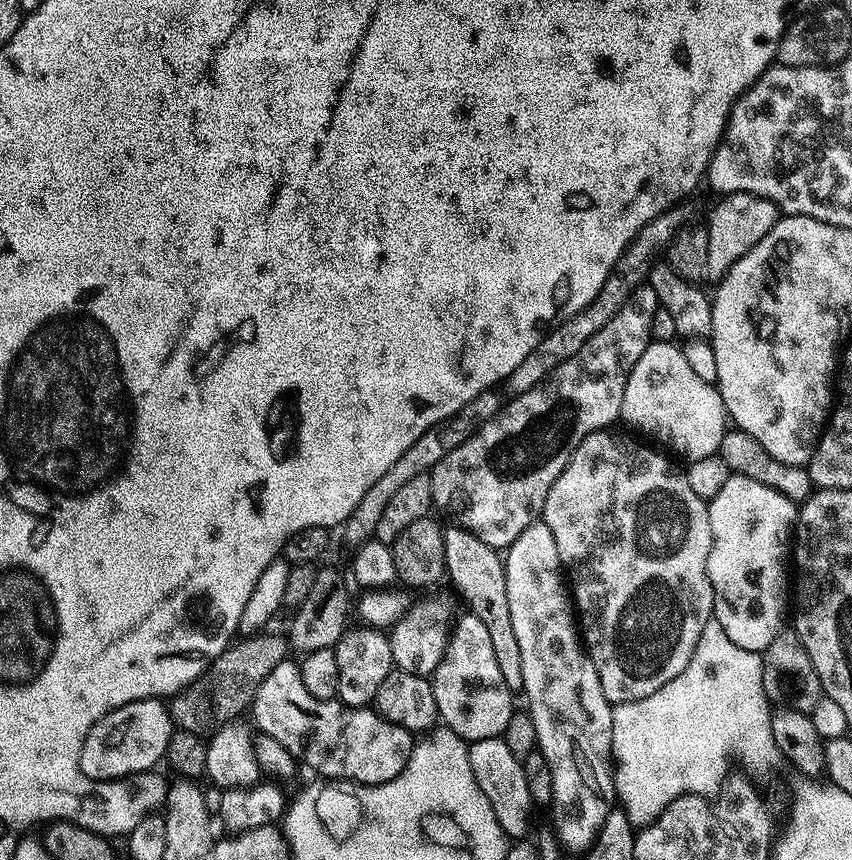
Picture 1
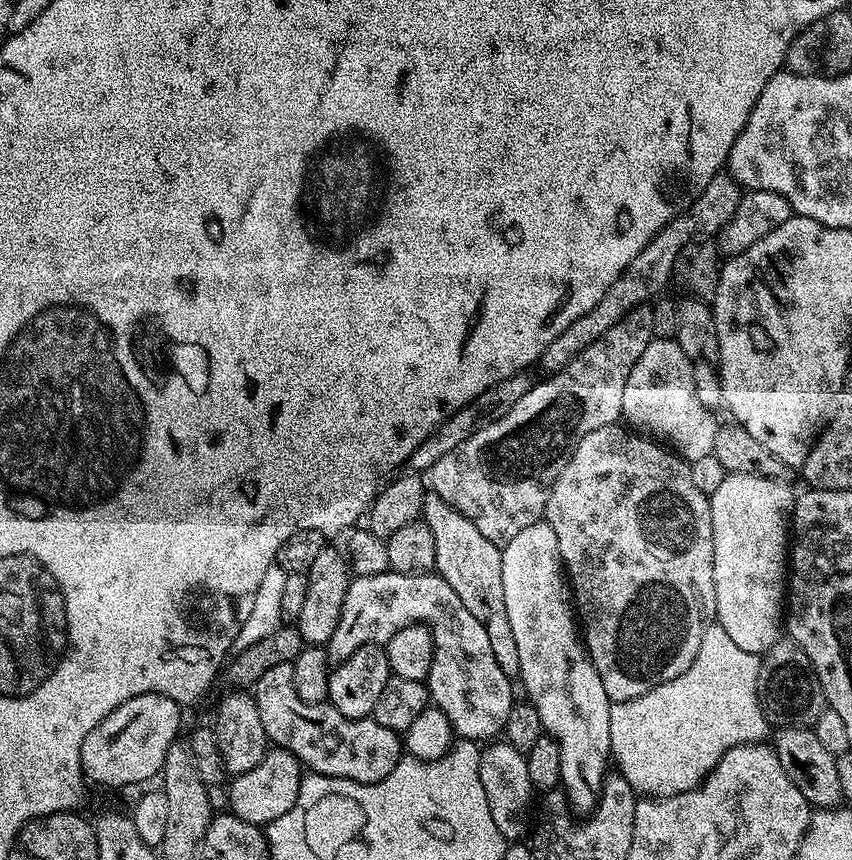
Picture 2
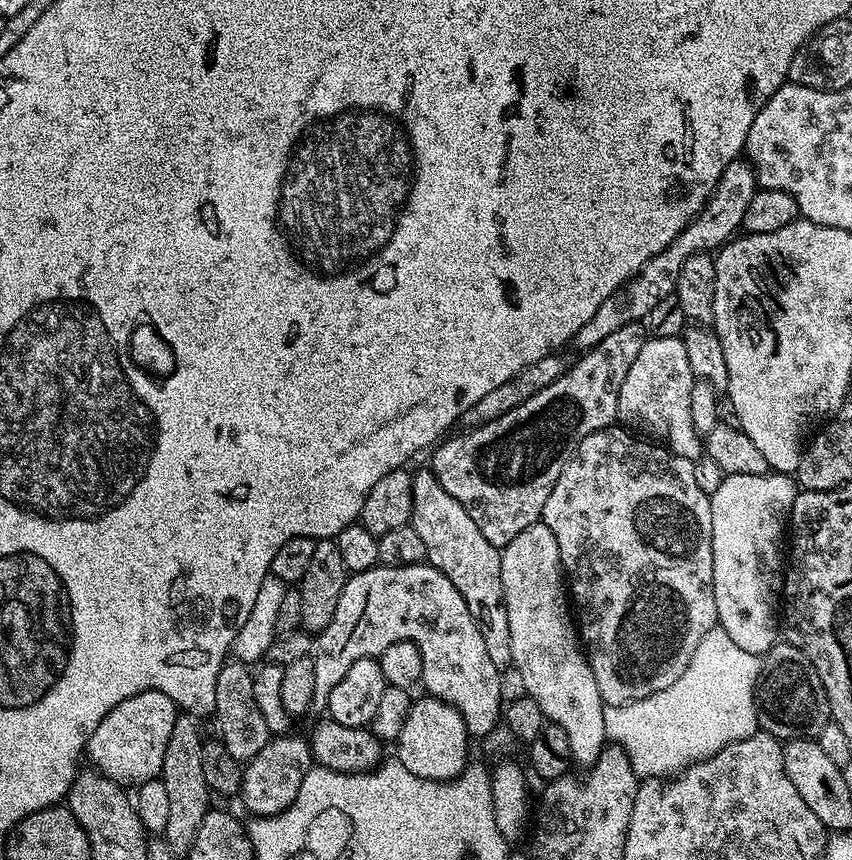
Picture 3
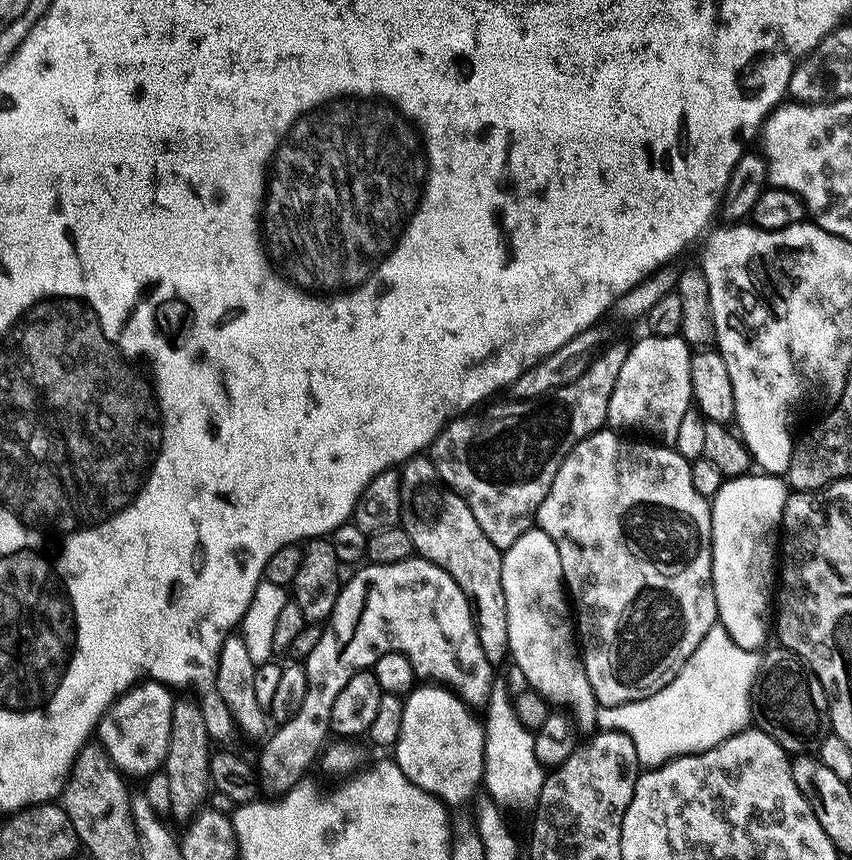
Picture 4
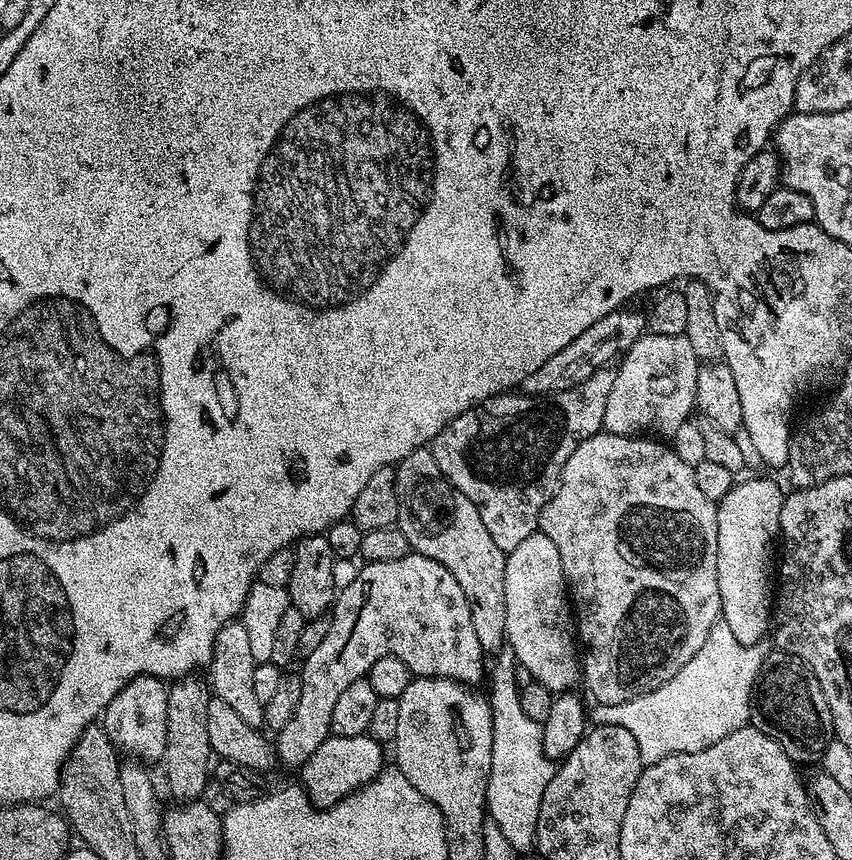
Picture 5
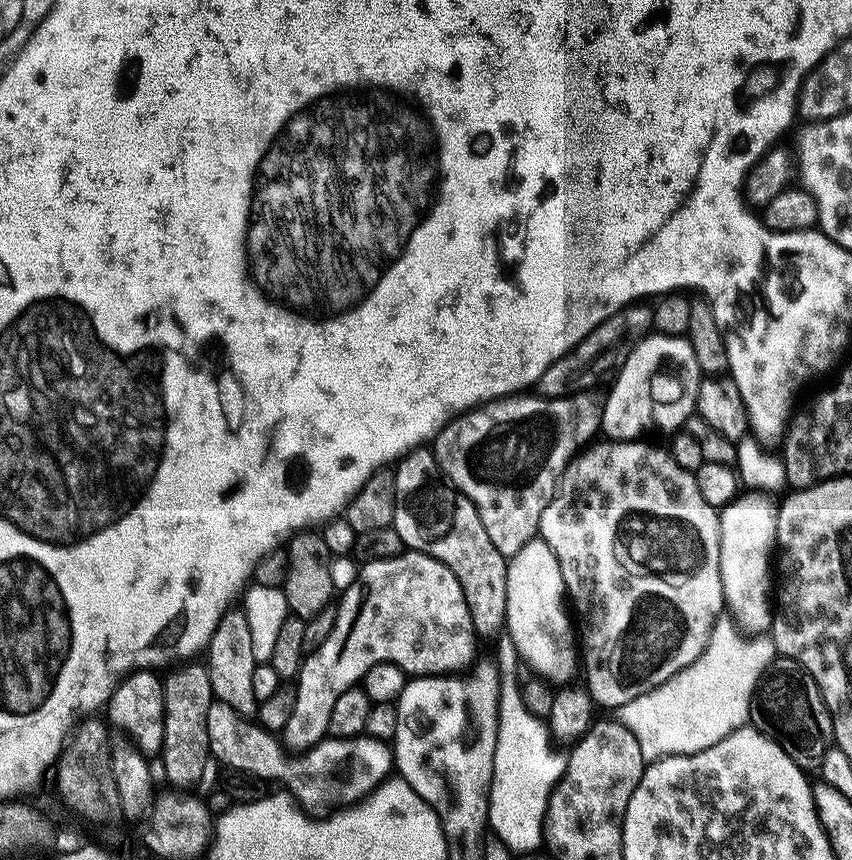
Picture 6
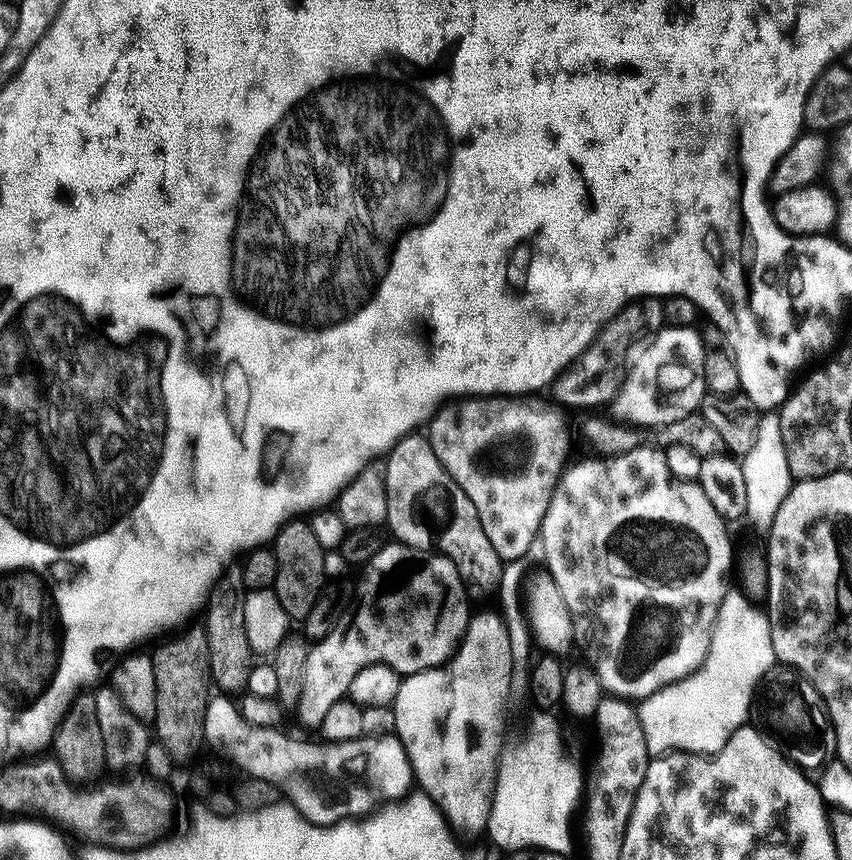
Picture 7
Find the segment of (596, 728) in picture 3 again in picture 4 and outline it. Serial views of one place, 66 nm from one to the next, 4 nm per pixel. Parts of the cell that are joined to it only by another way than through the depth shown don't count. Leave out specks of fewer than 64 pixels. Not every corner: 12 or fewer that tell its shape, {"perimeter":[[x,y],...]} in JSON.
{"perimeter":[[558,546],[503,549],[511,663],[581,733],[598,705]]}

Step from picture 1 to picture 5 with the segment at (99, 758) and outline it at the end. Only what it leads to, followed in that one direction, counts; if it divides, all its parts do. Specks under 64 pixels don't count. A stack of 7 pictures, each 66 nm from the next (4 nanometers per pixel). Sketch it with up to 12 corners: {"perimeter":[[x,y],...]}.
{"perimeter":[[136,676],[102,727],[125,757],[163,761],[168,688]]}

